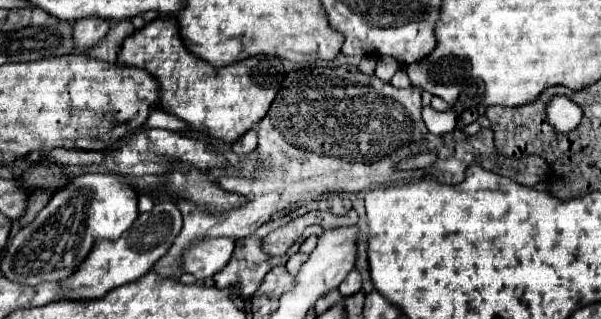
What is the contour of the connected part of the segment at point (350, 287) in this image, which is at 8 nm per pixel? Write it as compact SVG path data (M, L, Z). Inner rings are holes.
M356 269L350 271L350 273L346 275L346 279L340 283L338 291L340 291L342 297L348 297L348 295L354 295L356 291L360 291L360 273L358 273Z

